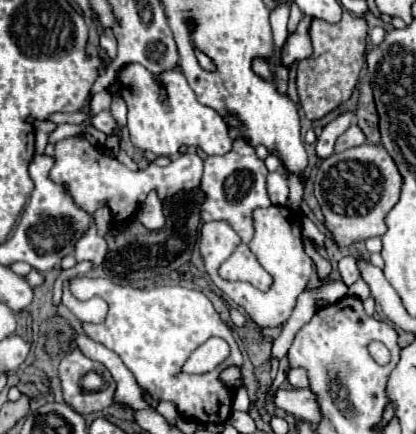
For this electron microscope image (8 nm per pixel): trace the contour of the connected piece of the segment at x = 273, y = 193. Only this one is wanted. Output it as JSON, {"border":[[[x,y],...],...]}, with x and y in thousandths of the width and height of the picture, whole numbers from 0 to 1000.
{"border":[[[649,396],[639,424],[644,424],[644,452],[649,452],[654,470],[688,475],[688,465],[692,465],[692,419],[688,419],[688,410],[668,396]]]}

